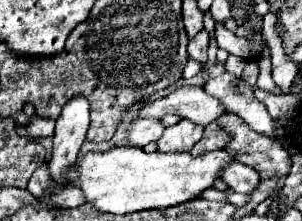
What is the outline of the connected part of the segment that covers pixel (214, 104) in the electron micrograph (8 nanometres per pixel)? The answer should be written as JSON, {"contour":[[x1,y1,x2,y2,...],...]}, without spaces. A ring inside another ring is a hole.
{"contour":[[182,86,166,98,146,102,146,106,140,110,140,118,164,118,166,114,178,114,196,124,208,126,226,114,226,108,218,98,206,94,204,88]]}

